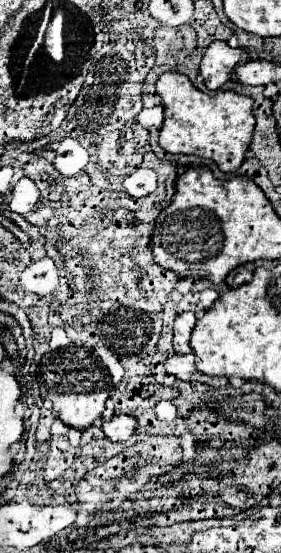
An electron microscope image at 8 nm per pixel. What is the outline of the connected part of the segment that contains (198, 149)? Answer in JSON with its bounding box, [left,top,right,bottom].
[156,72,254,172]

